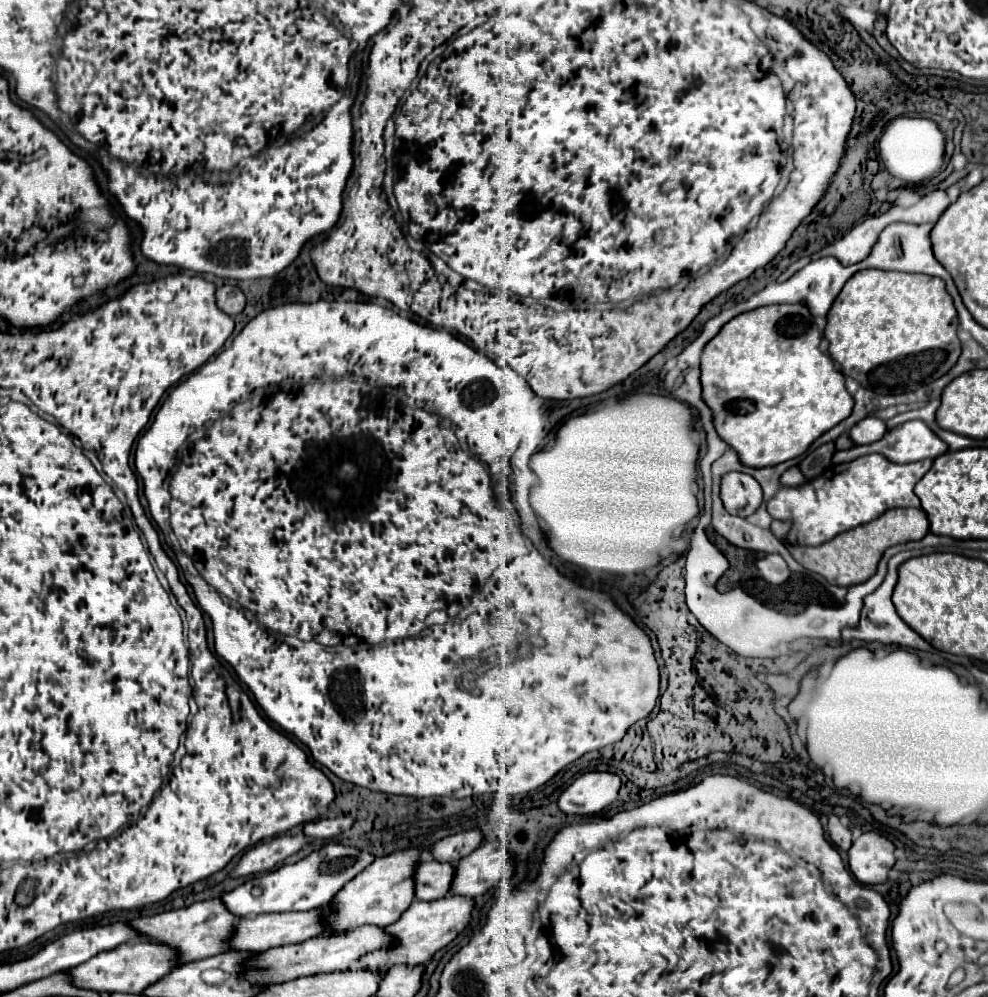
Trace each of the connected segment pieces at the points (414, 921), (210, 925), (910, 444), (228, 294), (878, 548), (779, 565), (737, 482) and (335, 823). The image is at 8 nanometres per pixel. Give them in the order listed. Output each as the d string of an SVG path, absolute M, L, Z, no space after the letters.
M445 896L439 900L431 900L431 902L423 902L423 900L415 900L409 910L391 926L385 928L385 932L393 934L399 944L395 948L389 950L379 950L379 952L371 952L367 956L361 958L361 968L365 970L389 970L395 964L423 964L429 962L433 958L433 954L441 948L445 948L449 942L453 942L471 922L473 916L473 902L471 898L465 896Z
M215 898L215 900L195 902L187 908L163 912L163 914L157 914L157 916L135 918L135 920L131 920L131 924L143 936L151 936L157 942L173 946L179 952L181 962L185 964L185 962L193 962L193 960L201 960L201 958L209 958L209 956L229 952L231 950L229 940L233 938L233 930L235 930L237 920L239 918L235 914L229 914L229 910L225 910L225 904L221 902L221 898Z
M911 420L905 422L893 430L889 430L879 442L867 444L867 446L853 446L851 450L835 451L832 456L832 464L839 462L849 462L853 458L859 458L869 452L879 452L885 454L885 458L897 462L897 464L907 464L907 462L917 462L925 458L937 458L947 452L945 442L933 434L921 420Z
M221 286L217 290L217 306L229 316L237 316L245 308L245 294L237 286Z
M893 508L881 514L877 520L857 526L849 532L843 532L821 546L789 546L789 552L809 572L821 574L831 584L847 588L871 578L877 570L883 552L889 546L903 544L909 540L921 540L927 532L929 532L929 520L921 508Z
M767 554L763 558L757 560L757 568L759 568L759 574L763 580L767 580L769 584L783 584L787 578L789 578L789 568L785 564L785 560L779 556L779 554Z
M729 472L721 480L721 500L729 514L747 518L763 502L763 490L759 482L743 472Z
M341 816L341 818L325 818L325 820L311 820L303 826L303 834L309 838L335 838L337 834L349 830L353 826L353 818L349 816Z

